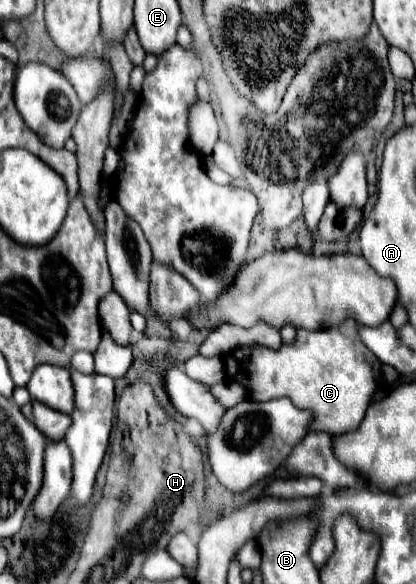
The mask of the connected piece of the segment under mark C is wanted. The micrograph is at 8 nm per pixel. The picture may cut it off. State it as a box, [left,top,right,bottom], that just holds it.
[245,320,386,434]

